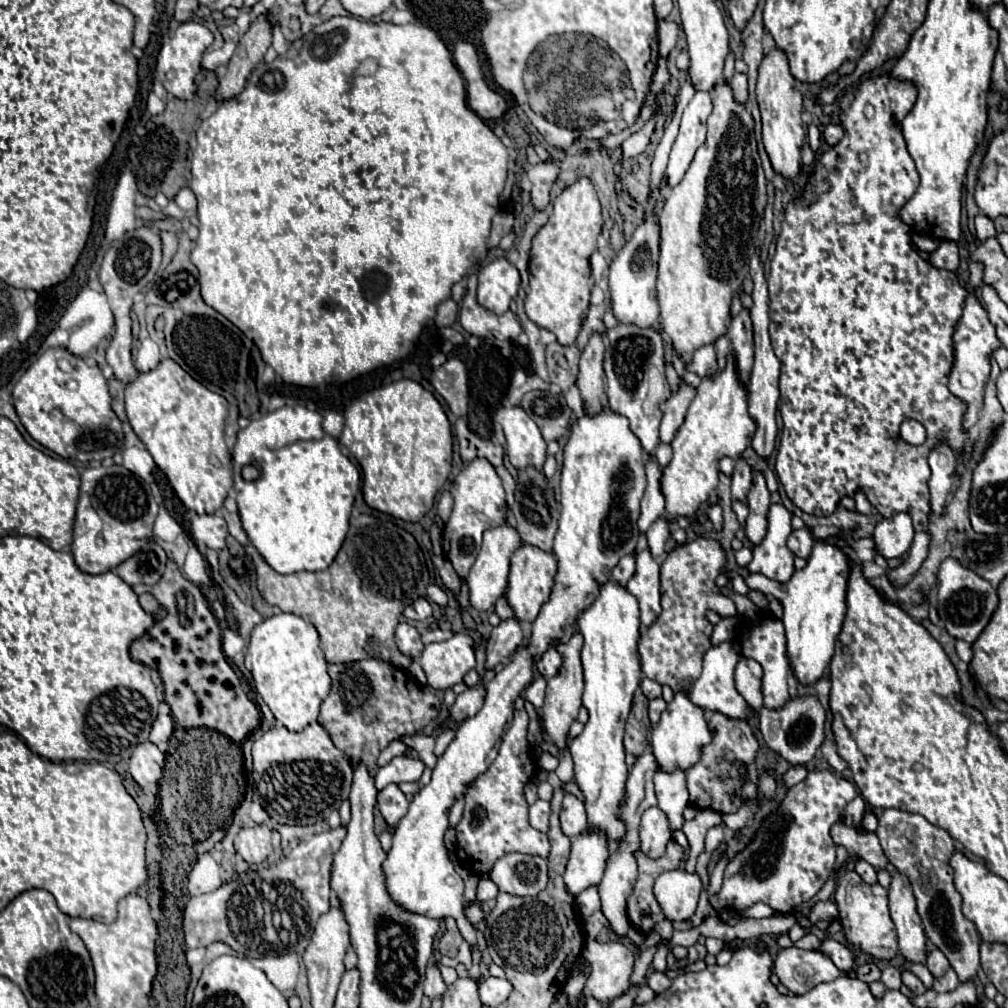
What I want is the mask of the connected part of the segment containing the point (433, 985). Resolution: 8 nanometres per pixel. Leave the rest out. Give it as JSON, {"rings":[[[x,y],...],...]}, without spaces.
{"rings":[[[429,964],[427,976],[425,976],[425,996],[433,1000],[433,998],[441,998],[445,992],[447,992],[447,984],[441,978],[441,972],[433,964]]]}

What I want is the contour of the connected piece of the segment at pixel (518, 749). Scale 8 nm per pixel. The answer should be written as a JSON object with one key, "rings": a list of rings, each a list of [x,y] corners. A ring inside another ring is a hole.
{"rings":[[[517,710],[511,728],[503,736],[499,754],[495,762],[473,780],[469,790],[465,792],[465,810],[463,818],[457,824],[457,856],[459,862],[463,862],[467,868],[473,862],[481,862],[483,868],[469,868],[475,874],[481,874],[485,870],[491,870],[497,858],[509,854],[509,852],[521,852],[521,854],[539,854],[541,858],[547,858],[549,854],[549,838],[547,834],[531,828],[527,820],[527,800],[523,794],[525,782],[533,778],[535,764],[531,746],[527,742],[527,724],[529,716],[525,710]]]}

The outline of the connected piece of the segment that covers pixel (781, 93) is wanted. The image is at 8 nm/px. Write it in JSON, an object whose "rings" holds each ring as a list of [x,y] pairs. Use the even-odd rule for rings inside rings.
{"rings":[[[775,48],[769,56],[763,58],[759,66],[757,80],[757,102],[763,120],[763,144],[773,164],[773,170],[783,178],[795,178],[801,170],[801,148],[805,144],[807,132],[801,122],[801,92],[795,90],[795,78],[789,72],[787,56]]]}

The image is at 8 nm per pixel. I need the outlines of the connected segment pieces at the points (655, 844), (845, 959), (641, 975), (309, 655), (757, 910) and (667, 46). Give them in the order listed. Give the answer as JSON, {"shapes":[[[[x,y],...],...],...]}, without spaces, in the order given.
{"shapes":[[[[657,806],[643,812],[639,840],[639,850],[649,858],[661,858],[665,854],[665,846],[671,840],[671,830],[667,826],[667,816]]],[[[825,940],[825,942],[821,942],[821,946],[817,950],[821,954],[825,954],[827,958],[831,958],[833,964],[841,972],[849,972],[853,968],[853,952],[847,946],[843,946],[843,944],[839,944],[835,940]]],[[[653,946],[640,953],[635,961],[634,970],[630,977],[632,985],[640,985],[645,982],[647,969],[652,962],[656,950],[657,946]]],[[[285,612],[263,620],[251,634],[245,664],[253,674],[257,692],[287,730],[299,732],[309,722],[317,720],[319,706],[331,690],[331,678],[327,674],[327,660],[313,624]]],[[[759,902],[750,908],[739,910],[739,914],[745,916],[745,918],[762,919],[771,917],[777,913],[770,906]]],[[[657,20],[657,36],[659,36],[659,56],[667,58],[677,44],[677,24],[671,20]]]]}

